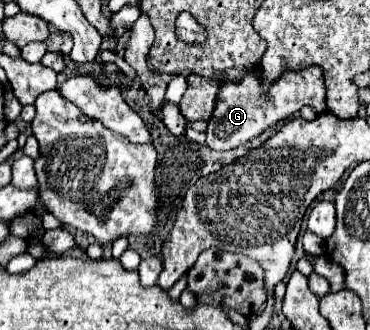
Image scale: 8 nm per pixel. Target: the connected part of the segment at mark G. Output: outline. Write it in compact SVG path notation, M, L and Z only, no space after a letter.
M310 66L300 72L286 72L268 90L268 94L264 94L262 74L258 70L252 70L242 82L220 82L216 110L206 130L206 144L210 150L234 150L238 146L244 146L248 140L262 134L270 126L276 126L284 118L296 114L302 106L310 106L316 114L320 114L326 110L324 94L324 78L318 66Z

